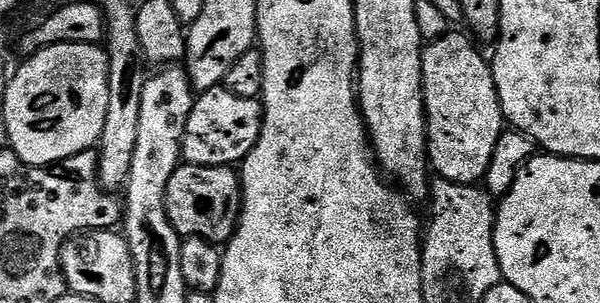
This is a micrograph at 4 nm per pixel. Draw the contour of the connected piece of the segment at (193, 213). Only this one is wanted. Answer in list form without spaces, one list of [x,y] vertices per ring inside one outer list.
[[[183,162],[172,173],[166,186],[166,216],[187,239],[207,239],[215,245],[229,243],[242,216],[242,180],[233,166],[198,167]]]

